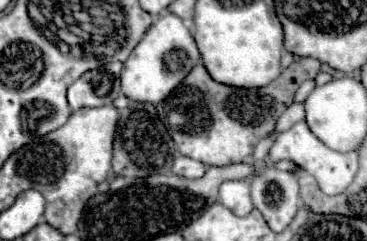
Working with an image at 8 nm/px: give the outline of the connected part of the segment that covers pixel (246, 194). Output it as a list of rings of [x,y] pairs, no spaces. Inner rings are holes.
[[[226,181],[220,187],[218,199],[222,205],[226,205],[238,217],[248,215],[254,209],[252,199],[250,199],[250,183],[248,181]]]

